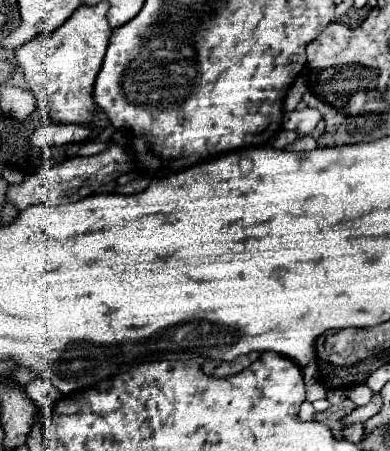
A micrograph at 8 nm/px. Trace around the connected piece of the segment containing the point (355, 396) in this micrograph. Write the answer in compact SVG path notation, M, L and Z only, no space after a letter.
M357 384L353 386L349 392L347 392L347 398L351 402L355 402L355 406L365 406L371 402L371 396L373 396L373 390L367 386L367 384Z

